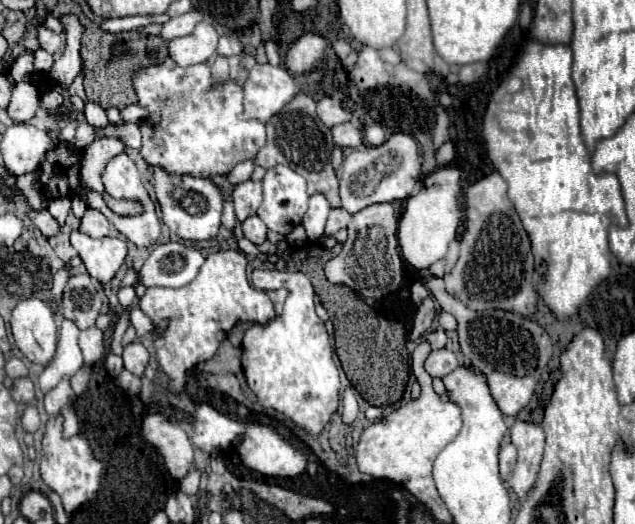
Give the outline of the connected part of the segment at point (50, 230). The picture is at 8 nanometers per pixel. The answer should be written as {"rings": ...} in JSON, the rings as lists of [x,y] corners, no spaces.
{"rings":[[[41,211],[41,213],[31,213],[31,219],[33,223],[37,225],[37,229],[45,235],[45,237],[53,237],[59,233],[59,227],[57,227],[57,221],[49,215],[49,211]]]}

